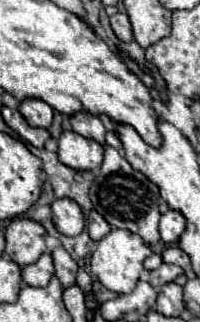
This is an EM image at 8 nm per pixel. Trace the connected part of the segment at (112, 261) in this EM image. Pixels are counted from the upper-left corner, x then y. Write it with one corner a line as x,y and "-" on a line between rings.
112,229
104,239
98,241
96,251
92,253
92,275
110,291
116,293
130,293
144,269
144,259
152,255
152,249
134,233
126,229

